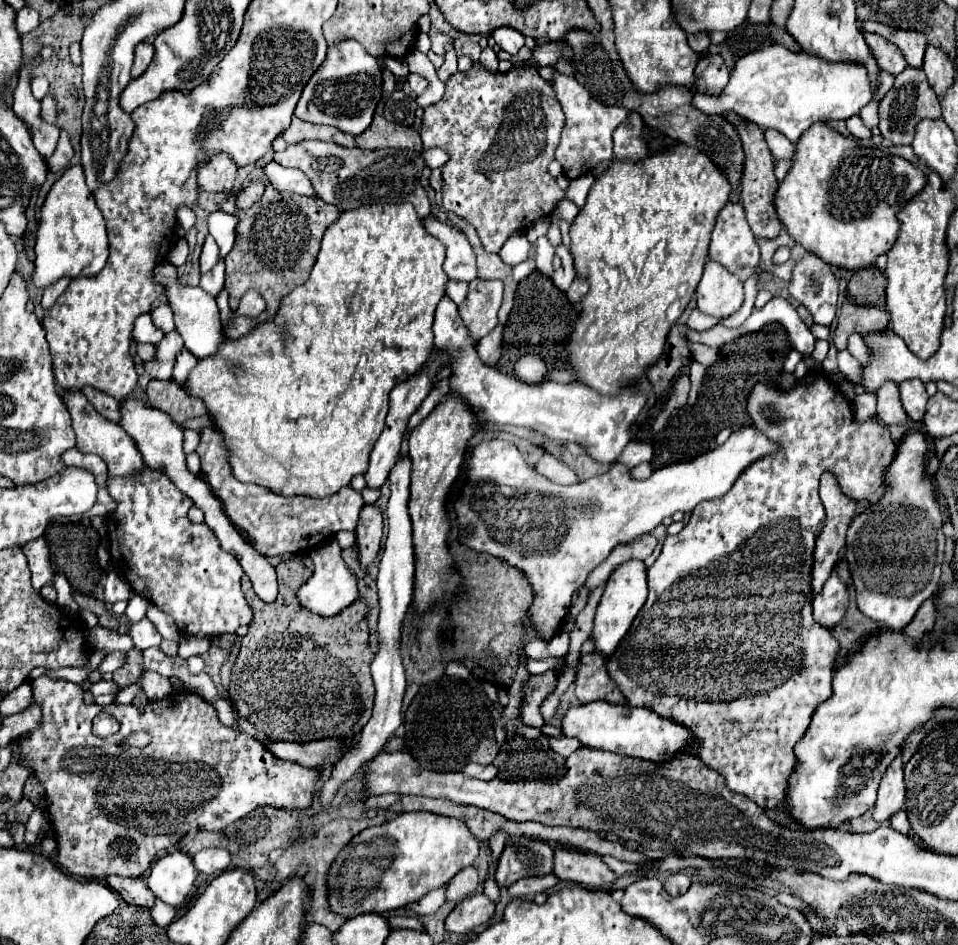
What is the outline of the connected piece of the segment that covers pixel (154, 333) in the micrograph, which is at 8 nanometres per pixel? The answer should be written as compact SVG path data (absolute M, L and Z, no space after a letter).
M144 313L144 315L140 315L140 317L136 319L134 339L136 339L138 343L152 343L152 345L156 345L156 343L162 341L162 337L164 337L164 333L152 323L150 313Z

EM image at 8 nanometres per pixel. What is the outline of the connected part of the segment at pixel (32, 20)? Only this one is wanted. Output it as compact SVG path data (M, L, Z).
M20 9L16 13L16 29L20 35L24 33L30 33L32 29L36 29L40 23L40 17L38 17L38 11L30 11L30 9Z

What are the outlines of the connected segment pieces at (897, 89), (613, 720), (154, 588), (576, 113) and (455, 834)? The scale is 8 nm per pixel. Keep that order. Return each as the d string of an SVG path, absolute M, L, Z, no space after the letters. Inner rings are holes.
M906 67L900 75L896 75L892 89L880 101L878 113L880 113L880 125L878 125L880 133L882 133L884 139L892 141L894 145L910 145L914 135L916 135L916 125L922 119L940 119L942 117L940 99L930 89L924 71L912 69L912 67Z
M594 701L580 707L570 707L562 719L562 731L566 737L578 737L582 745L612 751L628 757L648 759L648 761L666 761L676 753L684 753L684 745L692 741L690 731L680 727L676 721L662 719L650 709L636 709L630 705L612 705L606 701Z
M146 469L136 477L110 477L108 491L118 501L116 511L108 519L112 561L118 569L122 569L136 593L176 621L180 633L194 637L208 635L208 639L212 639L222 633L234 633L238 627L252 621L252 609L240 591L240 579L244 575L240 563L234 555L220 549L220 543L208 525L190 523L186 513L192 507L192 499L180 493L162 471Z
M556 73L552 87L566 115L562 141L556 149L556 161L562 165L566 177L578 179L590 173L598 163L612 161L612 133L624 119L630 117L632 111L616 105L602 105L600 101L592 99L592 95L588 95L588 91L574 77L566 77L562 73Z
M430 811L398 813L384 825L360 831L340 851L328 875L330 907L342 917L404 907L448 883L460 869L472 865L478 853L480 841L462 819Z

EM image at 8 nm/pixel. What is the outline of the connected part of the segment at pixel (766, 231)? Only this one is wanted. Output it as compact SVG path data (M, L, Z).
M744 119L744 123L738 127L738 135L744 143L744 177L742 177L742 205L746 209L746 219L752 227L752 233L756 237L766 237L766 239L772 239L772 237L778 237L780 229L782 229L782 223L776 215L776 207L774 207L774 193L778 189L778 179L774 175L774 159L766 147L766 141L764 141L764 135L762 135L762 129Z

